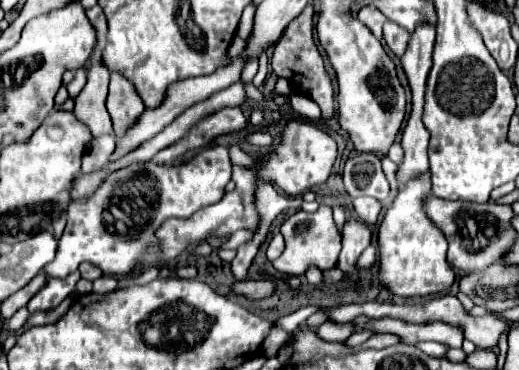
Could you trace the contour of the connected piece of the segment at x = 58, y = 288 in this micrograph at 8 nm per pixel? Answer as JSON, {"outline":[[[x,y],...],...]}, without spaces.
{"outline":[[[72,272],[66,278],[50,278],[48,286],[44,286],[44,290],[40,290],[40,294],[36,294],[28,302],[28,312],[34,314],[38,310],[52,310],[52,308],[56,308],[68,294],[74,292],[78,280],[80,280],[80,272]]]}

